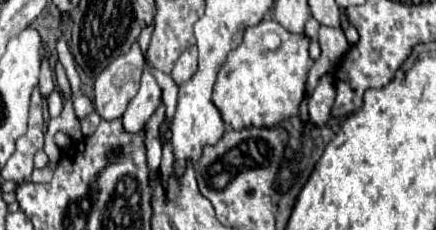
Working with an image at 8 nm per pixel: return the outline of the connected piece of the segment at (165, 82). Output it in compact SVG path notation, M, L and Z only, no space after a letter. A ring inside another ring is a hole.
M149 66L149 70L153 72L153 76L157 78L157 84L163 90L163 104L167 106L167 118L171 120L173 114L175 114L175 104L177 104L177 92L179 92L179 88L177 88L177 84L173 82L173 78L169 74L163 74L163 72L159 72L159 70L155 70L151 66Z

